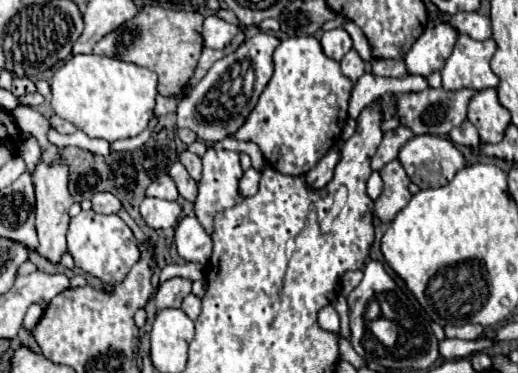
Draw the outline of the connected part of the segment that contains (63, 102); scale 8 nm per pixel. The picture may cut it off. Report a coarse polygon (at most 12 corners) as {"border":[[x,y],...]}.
{"border":[[80,53],[54,71],[52,109],[114,143],[154,117],[158,77]]}

